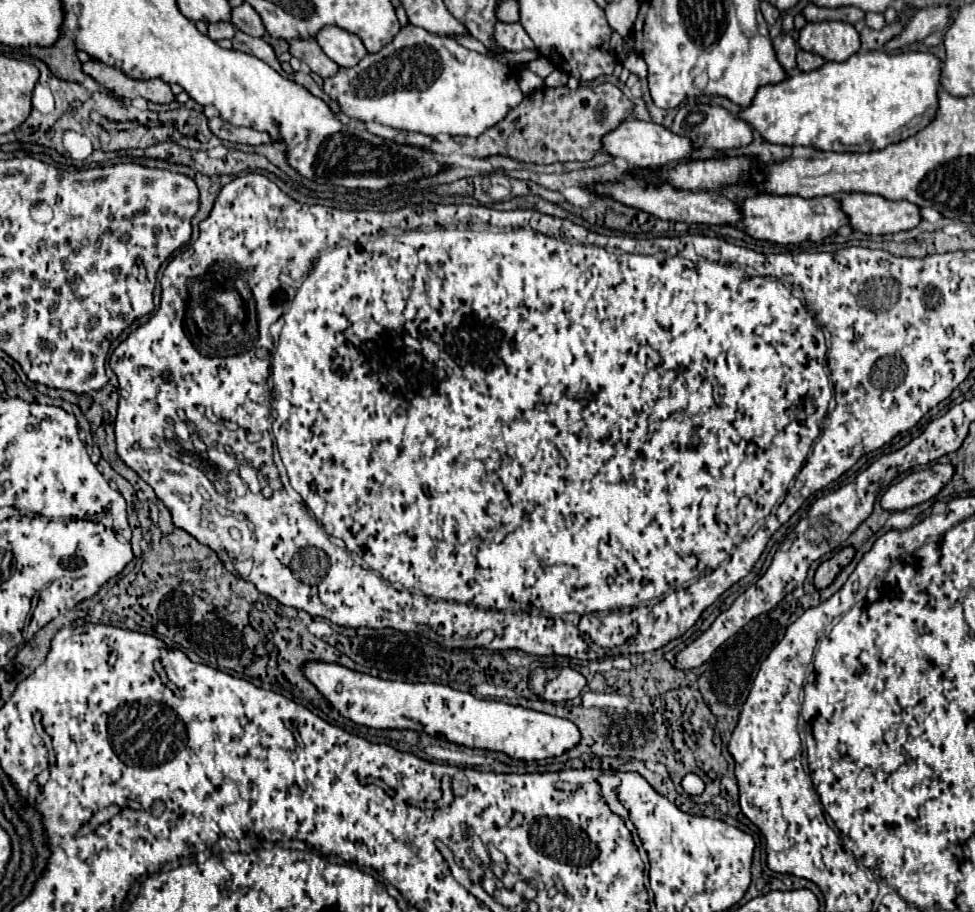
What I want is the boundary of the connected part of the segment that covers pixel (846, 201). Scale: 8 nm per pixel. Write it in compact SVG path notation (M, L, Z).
M848 193L842 199L842 209L850 217L850 227L868 235L914 229L922 221L920 207L916 203L888 201L882 195Z

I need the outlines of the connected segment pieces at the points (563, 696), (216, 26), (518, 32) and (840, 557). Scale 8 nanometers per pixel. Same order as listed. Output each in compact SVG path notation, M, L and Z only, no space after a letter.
M566 667L566 669L560 669L560 673L564 675L558 675L556 679L552 681L546 681L546 689L544 689L544 699L546 701L568 701L568 699L574 699L580 695L582 687L586 685L586 679L582 673Z
M210 23L208 25L208 37L212 41L220 41L220 39L232 39L234 37L234 27L232 23Z
M496 23L492 39L496 41L496 45L508 51L522 51L522 49L534 51L534 43L520 23Z
M844 547L838 553L834 553L830 559L822 561L814 575L814 587L826 589L834 581L834 577L840 573L840 569L852 561L852 557L854 557L854 547Z

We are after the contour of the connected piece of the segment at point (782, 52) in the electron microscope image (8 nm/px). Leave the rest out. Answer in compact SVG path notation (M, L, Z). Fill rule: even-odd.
M778 35L776 39L772 39L772 45L774 45L774 51L776 51L776 57L780 61L780 65L784 67L786 73L794 71L796 67L796 43L790 35Z

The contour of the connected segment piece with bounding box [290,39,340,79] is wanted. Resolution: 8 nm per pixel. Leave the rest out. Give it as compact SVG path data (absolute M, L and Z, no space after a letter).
M296 39L296 41L290 41L290 53L292 57L300 59L302 63L306 63L310 67L312 73L320 75L322 79L326 77L332 77L338 73L338 65L322 51L322 47L310 39L310 41L304 41L304 39Z

